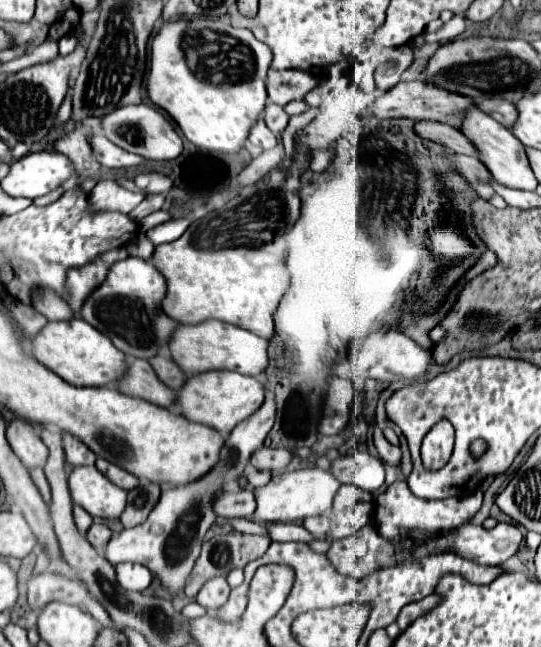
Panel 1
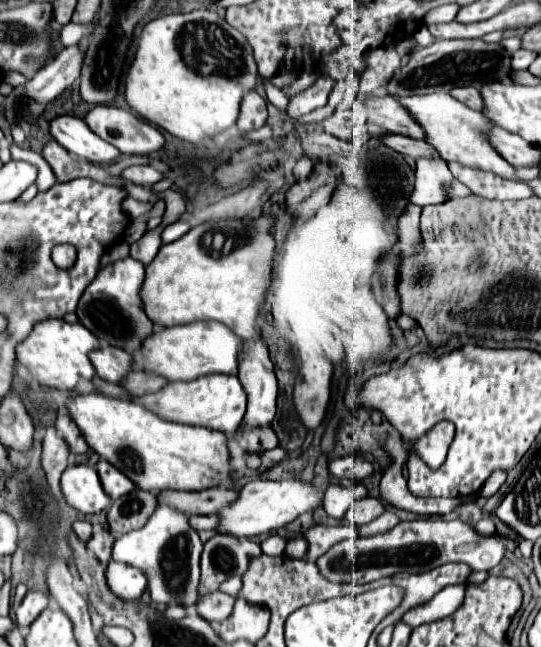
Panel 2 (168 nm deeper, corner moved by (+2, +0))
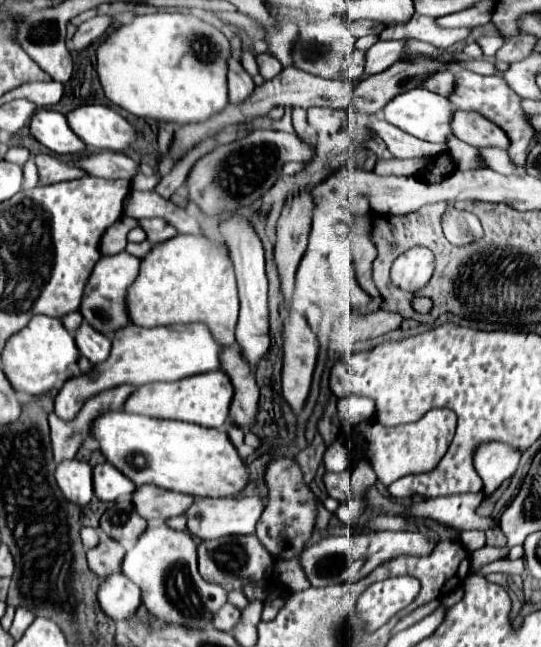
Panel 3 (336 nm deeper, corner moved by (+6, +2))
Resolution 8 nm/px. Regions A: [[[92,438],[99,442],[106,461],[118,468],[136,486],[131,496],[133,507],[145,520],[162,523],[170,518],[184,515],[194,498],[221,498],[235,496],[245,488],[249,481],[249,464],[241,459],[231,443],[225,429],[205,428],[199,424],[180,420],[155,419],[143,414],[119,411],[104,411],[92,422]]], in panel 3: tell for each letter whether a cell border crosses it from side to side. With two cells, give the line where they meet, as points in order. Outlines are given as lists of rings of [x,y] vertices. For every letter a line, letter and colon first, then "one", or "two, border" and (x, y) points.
A: two, border (136, 487), (141, 484), (153, 484), (172, 491), (187, 493), (194, 497)

